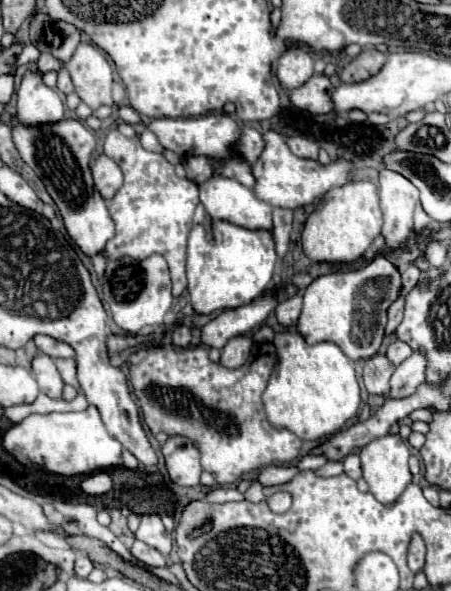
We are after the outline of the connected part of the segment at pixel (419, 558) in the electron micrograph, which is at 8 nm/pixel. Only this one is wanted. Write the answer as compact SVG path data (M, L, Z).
M413 535L407 557L409 557L409 569L413 573L417 573L425 567L425 545L423 545L423 539L419 535Z

